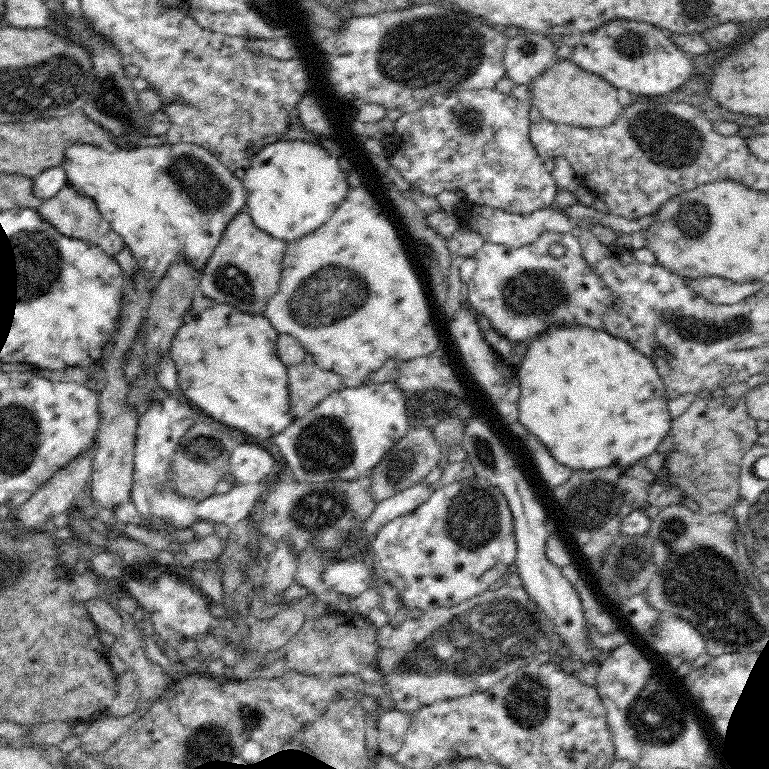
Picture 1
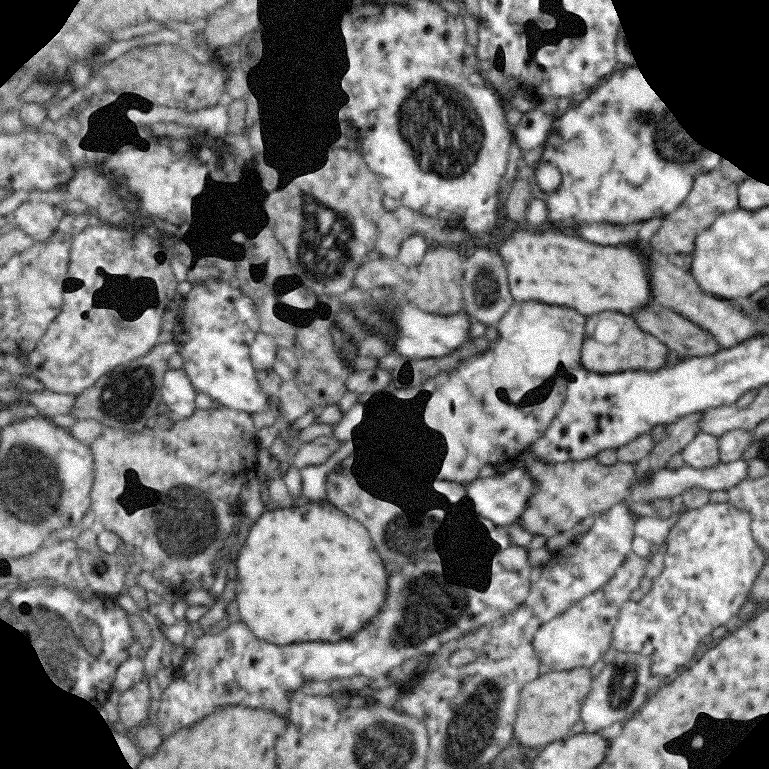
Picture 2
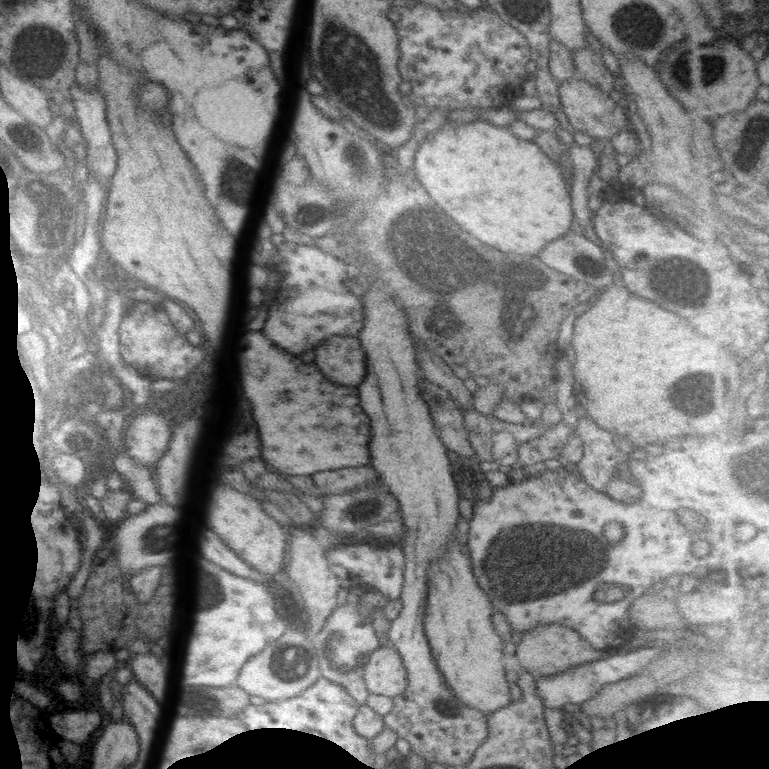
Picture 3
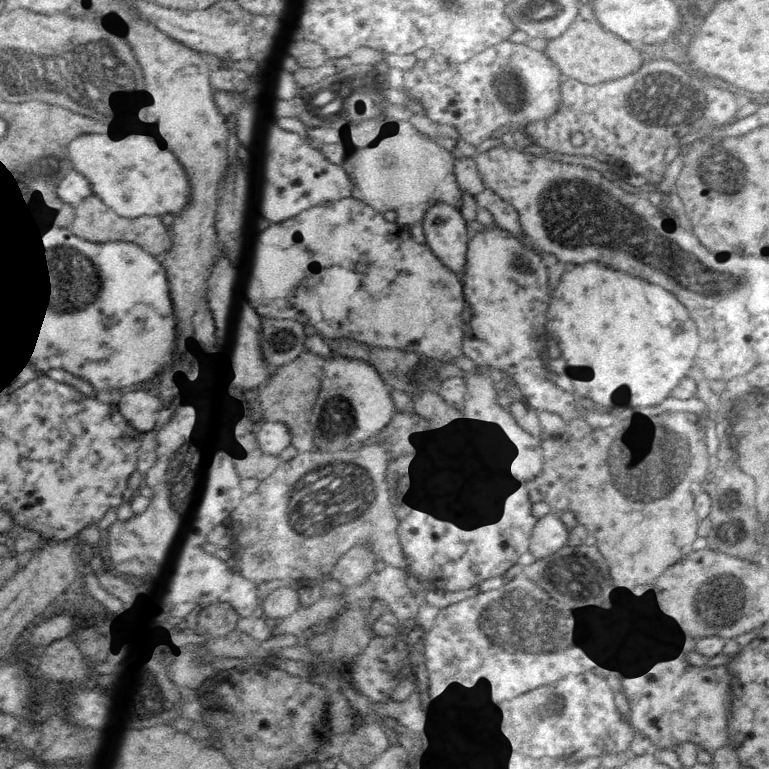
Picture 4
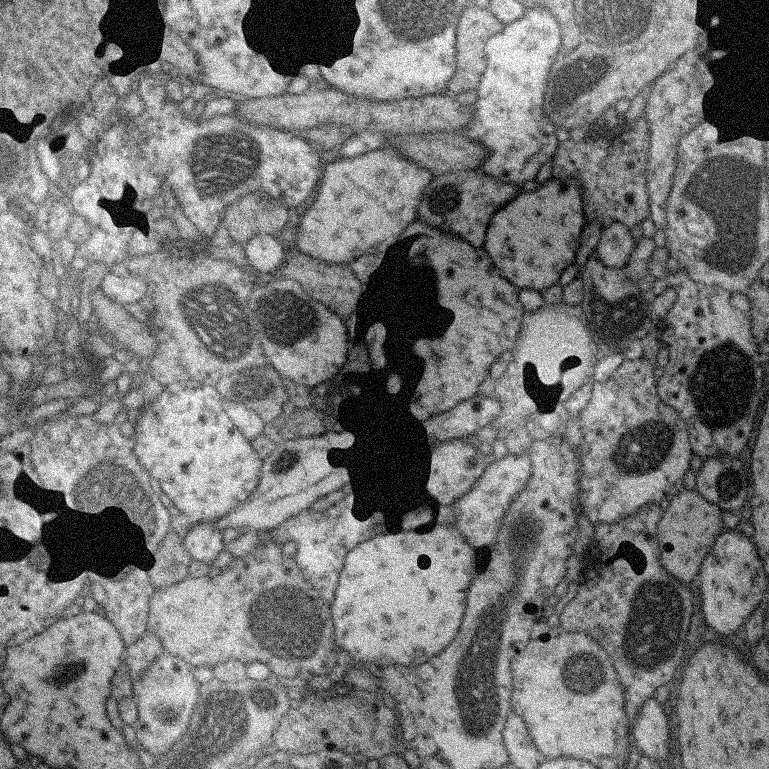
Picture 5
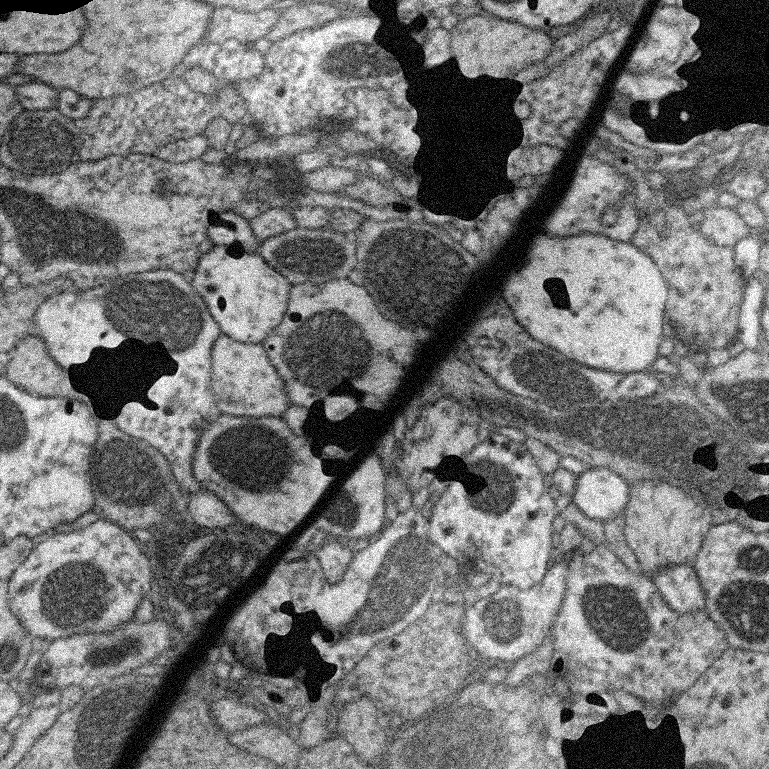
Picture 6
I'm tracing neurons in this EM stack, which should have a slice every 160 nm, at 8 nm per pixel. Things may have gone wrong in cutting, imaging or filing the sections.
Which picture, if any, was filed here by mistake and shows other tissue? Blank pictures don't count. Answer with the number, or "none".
3

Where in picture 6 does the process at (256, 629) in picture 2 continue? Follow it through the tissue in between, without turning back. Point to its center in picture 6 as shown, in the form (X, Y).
(592, 296)

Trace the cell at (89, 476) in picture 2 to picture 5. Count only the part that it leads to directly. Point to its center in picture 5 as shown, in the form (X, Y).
(168, 694)

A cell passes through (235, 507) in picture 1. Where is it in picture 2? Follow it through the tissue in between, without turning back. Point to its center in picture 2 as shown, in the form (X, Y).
(438, 144)

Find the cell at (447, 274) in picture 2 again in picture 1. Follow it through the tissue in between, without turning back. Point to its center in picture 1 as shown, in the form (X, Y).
(309, 383)

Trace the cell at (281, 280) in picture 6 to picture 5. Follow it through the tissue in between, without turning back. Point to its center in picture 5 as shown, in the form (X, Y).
(535, 239)

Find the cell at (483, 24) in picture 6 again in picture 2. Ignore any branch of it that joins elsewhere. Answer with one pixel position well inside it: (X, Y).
(550, 706)

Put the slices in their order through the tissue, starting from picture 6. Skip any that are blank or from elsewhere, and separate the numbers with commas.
6, 1, 5, 4, 2

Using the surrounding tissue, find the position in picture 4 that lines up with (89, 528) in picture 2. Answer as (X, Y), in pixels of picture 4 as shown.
(711, 527)

